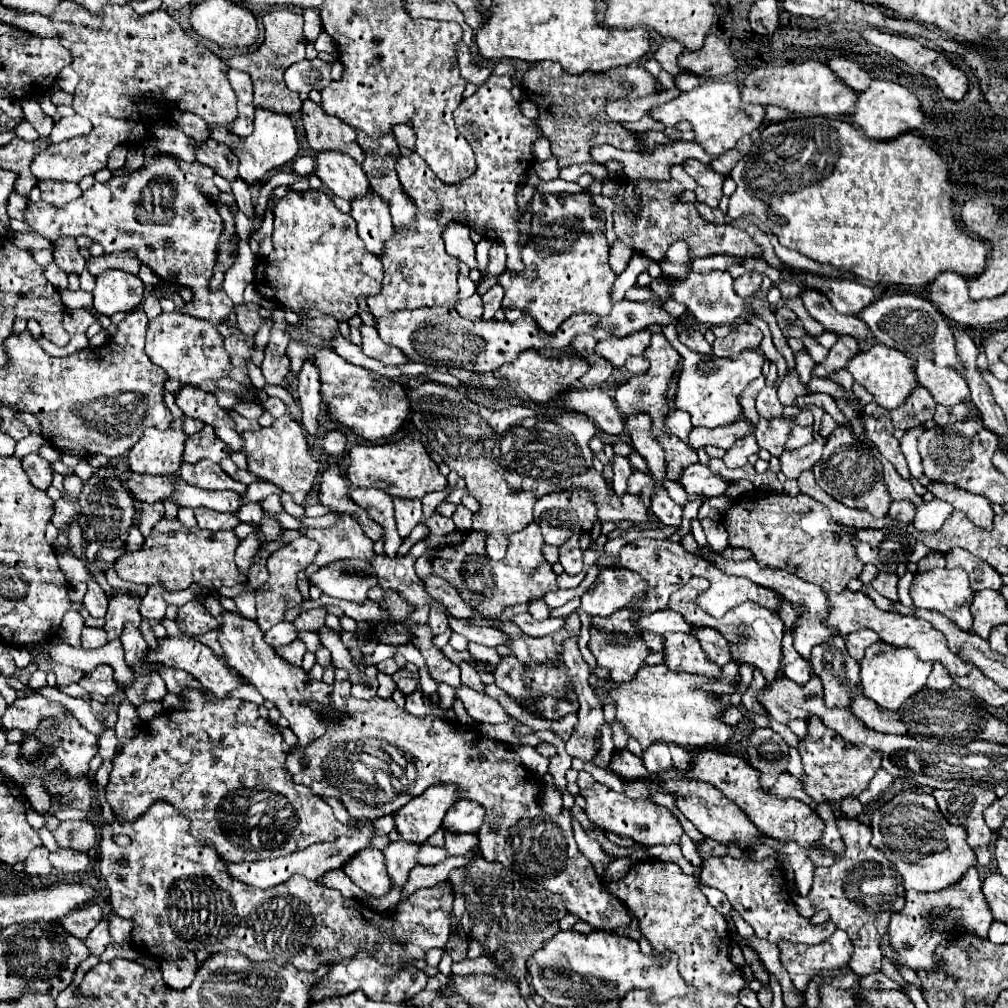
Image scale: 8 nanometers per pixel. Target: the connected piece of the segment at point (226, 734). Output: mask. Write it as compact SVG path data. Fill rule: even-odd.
M186 688L180 694L180 710L164 710L160 716L144 722L138 734L120 748L112 760L114 768L106 786L106 800L122 824L132 824L146 814L148 806L164 800L192 820L192 836L210 844L216 854L228 862L278 858L318 842L330 842L344 834L352 834L350 826L342 826L334 818L322 796L306 786L294 784L284 766L286 752L282 734L258 714L254 702L226 698L206 704L206 698L204 690Z

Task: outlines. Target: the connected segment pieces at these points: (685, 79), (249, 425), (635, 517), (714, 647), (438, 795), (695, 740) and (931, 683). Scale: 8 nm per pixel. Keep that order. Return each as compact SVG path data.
M678 74L674 76L674 84L678 90L692 90L698 86L698 78L694 74Z
M230 412L230 416L232 416L232 420L236 422L236 428L238 428L240 434L246 432L246 430L258 430L258 428L260 428L260 424L258 424L256 420L246 420L246 418L242 418L242 416L234 414L234 412Z
M426 382L418 386L418 394L408 394L410 414L416 430L426 434L434 452L440 454L444 464L454 470L466 482L466 490L480 504L480 510L472 514L472 532L484 532L486 552L492 560L502 560L506 556L512 532L522 530L532 522L532 506L538 498L554 492L574 492L586 490L594 492L592 502L598 508L598 518L602 522L646 522L648 512L644 504L638 504L638 496L624 494L616 496L608 492L608 484L600 472L592 466L592 450L588 448L590 438L596 434L596 426L576 414L552 414L544 408L526 408L526 406L482 406L472 402L468 396L456 388L442 384Z
M694 628L690 634L700 642L704 654L708 656L710 662L724 666L730 662L730 648L726 648L726 640L714 632L714 628Z
M438 784L422 796L410 800L410 804L402 806L394 814L396 832L402 840L412 844L424 844L428 836L432 836L440 826L450 810L450 804L458 800L458 792L454 792L454 784Z
M664 664L642 666L630 682L616 684L606 690L594 688L602 706L612 704L616 708L616 720L624 726L626 734L640 742L642 750L656 742L676 742L680 746L706 746L724 744L732 736L732 726L716 720L716 714L724 710L718 696L700 688L700 682L712 682L706 676L690 676L686 672L670 672Z
M936 662L934 664L934 668L932 668L932 674L928 677L927 687L934 688L936 690L940 690L942 692L942 688L948 688L952 684L952 678L950 678L950 674Z

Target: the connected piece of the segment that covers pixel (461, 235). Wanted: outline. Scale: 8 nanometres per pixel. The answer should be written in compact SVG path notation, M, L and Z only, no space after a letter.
M450 222L444 230L446 252L462 260L470 269L477 269L475 244L470 238L470 229L464 224Z

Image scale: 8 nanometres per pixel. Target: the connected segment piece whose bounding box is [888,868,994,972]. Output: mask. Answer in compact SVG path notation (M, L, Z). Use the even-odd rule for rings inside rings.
M970 868L960 884L954 884L942 892L906 892L906 904L900 912L894 912L890 920L890 944L896 956L892 958L892 964L896 968L910 968L914 972L918 970L936 970L940 968L942 960L936 958L934 950L940 944L946 944L948 940L954 940L958 936L976 936L986 938L990 924L994 922L990 906L986 904L986 898L982 894L982 882L978 876L978 870Z

